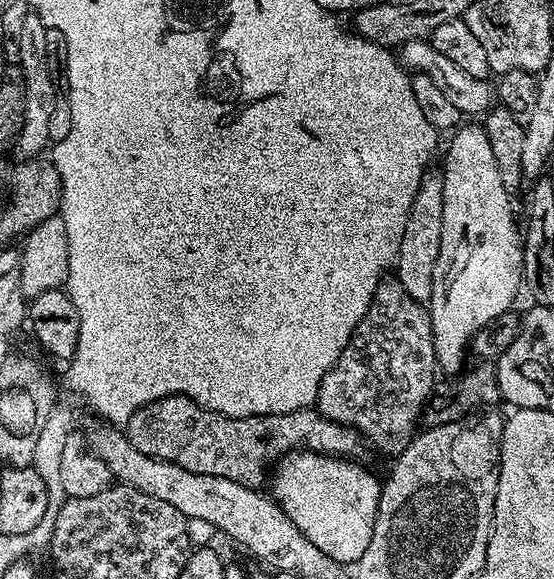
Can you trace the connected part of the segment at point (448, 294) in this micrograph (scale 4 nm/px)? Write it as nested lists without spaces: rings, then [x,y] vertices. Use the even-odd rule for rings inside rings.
[[[460,125],[455,128],[452,136],[448,152],[444,155],[444,167],[442,166],[442,249],[434,265],[432,296],[426,304],[428,317],[432,321],[436,365],[441,372],[452,371],[448,373],[459,372],[465,366],[464,351],[466,355],[472,338],[483,327],[495,324],[500,314],[513,306],[516,294],[521,294],[523,276],[522,231],[519,226],[516,228],[512,203],[508,200],[510,188],[498,173],[498,165],[494,162],[494,153],[490,150],[490,141],[483,126]]]

